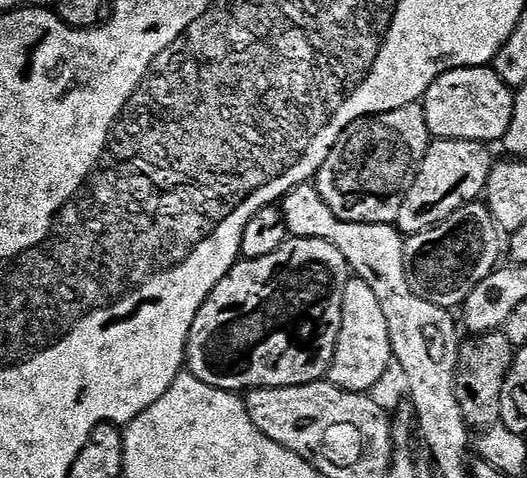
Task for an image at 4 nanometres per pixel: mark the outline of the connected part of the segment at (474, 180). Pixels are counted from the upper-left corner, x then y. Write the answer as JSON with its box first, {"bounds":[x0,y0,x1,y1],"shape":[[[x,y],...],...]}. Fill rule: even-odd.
{"bounds":[395,139,494,236],"shape":[[[436,139],[429,142],[428,152],[416,170],[410,189],[404,194],[398,209],[395,226],[405,236],[430,229],[438,225],[463,203],[479,200],[488,186],[488,175],[492,172],[494,156],[485,144],[474,139]]]}

